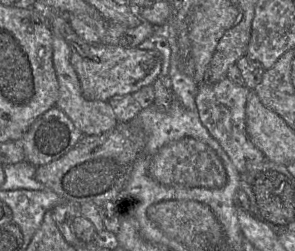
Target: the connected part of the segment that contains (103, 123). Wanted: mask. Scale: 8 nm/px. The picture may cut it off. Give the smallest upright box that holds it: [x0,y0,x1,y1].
[52,34,118,135]

